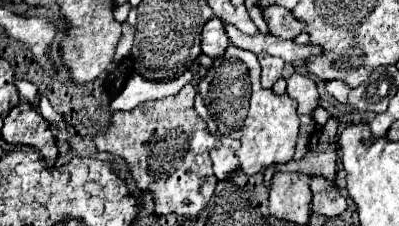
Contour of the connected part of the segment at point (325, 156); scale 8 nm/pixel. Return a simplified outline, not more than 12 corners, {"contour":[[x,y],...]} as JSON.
{"contour":[[336,120],[318,126],[300,162],[274,172],[336,176]]}

